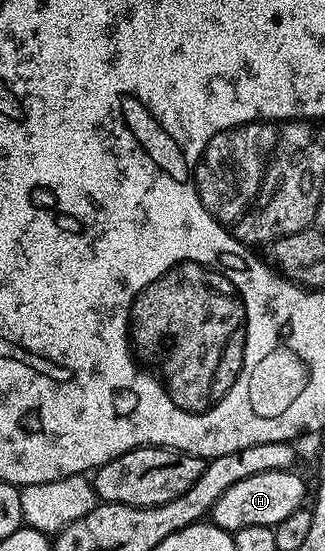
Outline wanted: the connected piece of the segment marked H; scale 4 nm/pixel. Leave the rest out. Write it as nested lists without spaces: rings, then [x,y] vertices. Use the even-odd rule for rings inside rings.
[[[292,470],[268,471],[255,473],[251,477],[243,477],[243,481],[235,481],[219,501],[215,501],[211,512],[212,522],[230,533],[243,529],[243,525],[267,525],[276,527],[283,517],[291,517],[291,513],[302,510],[305,499],[305,483]]]

